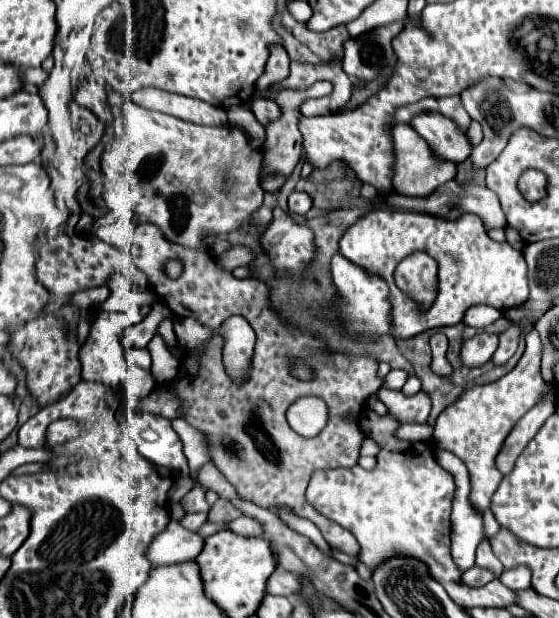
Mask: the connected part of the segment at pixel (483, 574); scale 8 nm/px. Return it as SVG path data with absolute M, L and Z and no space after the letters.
M471 567L469 571L463 573L463 583L469 587L483 587L485 583L489 583L493 579L495 579L495 575L487 569L481 569L481 567Z

